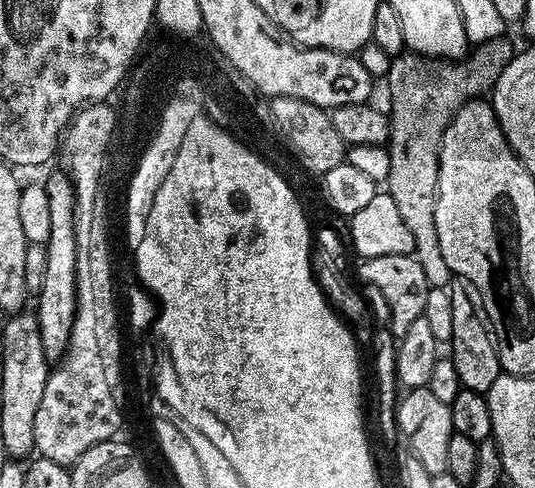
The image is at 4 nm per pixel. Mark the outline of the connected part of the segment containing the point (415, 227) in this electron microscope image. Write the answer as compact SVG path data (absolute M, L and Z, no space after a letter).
M492 36L481 41L477 45L481 45L477 50L475 47L471 53L459 60L428 58L424 54L405 52L395 55L390 64L390 72L386 79L388 98L392 101L392 110L390 109L388 119L390 136L386 143L390 152L390 176L386 183L386 193L398 207L398 213L402 216L406 229L410 231L410 236L414 236L414 257L418 260L418 264L422 264L422 272L426 272L429 287L447 287L454 277L451 268L446 264L446 256L442 256L442 247L438 244L438 228L434 228L434 204L436 203L442 136L454 115L466 103L487 95L495 86L498 76L502 76L506 64L510 64L514 56L511 40L496 37L500 36Z

